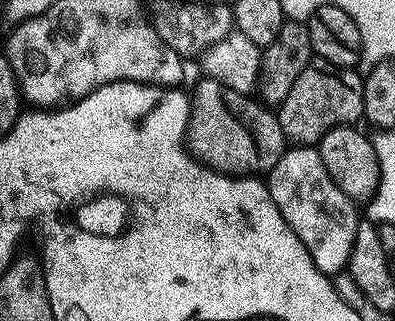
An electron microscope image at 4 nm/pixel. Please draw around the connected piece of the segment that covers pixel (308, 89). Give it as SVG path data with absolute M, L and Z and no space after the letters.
M315 59L305 67L305 71L301 71L301 75L297 75L289 95L285 95L282 105L278 106L277 109L283 134L287 136L288 142L292 146L318 146L325 134L331 129L335 129L339 125L355 125L363 117L363 77L360 74L355 74L355 72L354 68L343 69L340 65Z

